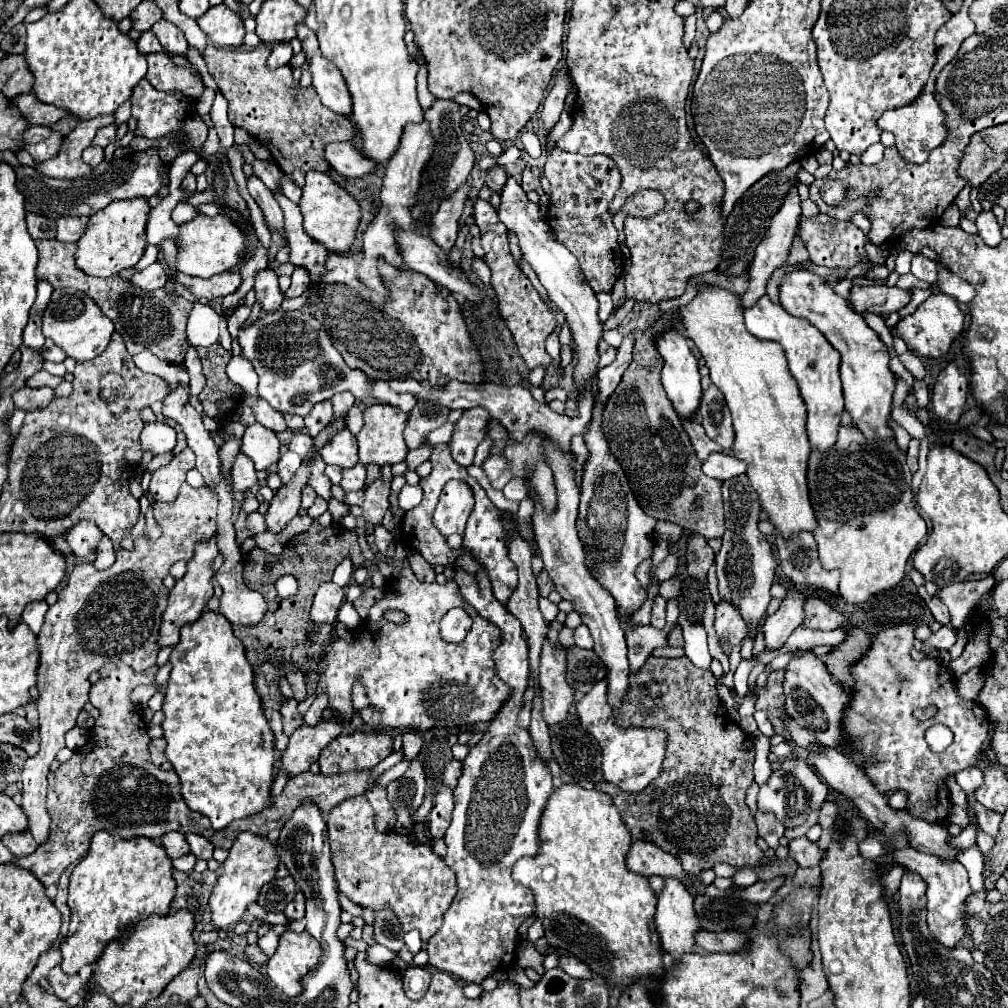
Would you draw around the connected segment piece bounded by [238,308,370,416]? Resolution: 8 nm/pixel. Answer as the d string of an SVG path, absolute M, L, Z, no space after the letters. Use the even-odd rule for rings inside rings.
M278 308L274 312L264 312L264 316L240 328L238 344L242 348L240 356L250 360L260 376L258 394L278 412L306 416L316 402L328 400L338 392L352 392L356 400L370 396L370 378L344 364L340 352L332 346L320 322L306 310L284 312ZM302 356L312 358L302 360Z

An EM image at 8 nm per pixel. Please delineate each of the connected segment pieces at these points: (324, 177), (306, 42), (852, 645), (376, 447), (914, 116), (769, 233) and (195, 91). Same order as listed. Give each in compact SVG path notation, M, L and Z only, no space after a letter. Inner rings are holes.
M308 172L306 174L306 186L300 200L300 210L304 216L304 230L310 238L322 242L328 252L348 252L354 244L356 230L360 224L360 204L356 198L352 198L346 188L342 188L338 182L334 182L328 174L322 172Z
M300 24L298 38L302 40L306 58L310 58L312 86L318 92L322 104L340 116L352 116L352 96L348 92L348 86L344 84L344 76L340 70L336 70L336 66L332 66L332 62L328 62L320 54L314 42L316 34L306 24Z
M848 626L848 638L826 656L826 666L830 674L836 678L836 682L840 682L844 688L854 686L850 666L856 664L864 656L864 650L868 650L870 646L872 638L864 630Z
M374 404L366 408L364 428L356 436L360 446L360 462L372 462L378 466L402 462L408 454L408 446L402 436L406 422L408 414L398 406Z
M930 80L924 88L924 92L920 94L920 98L916 98L916 102L912 102L912 106L902 106L896 110L888 110L880 116L878 120L878 128L880 130L888 130L894 134L896 138L896 148L902 156L902 160L906 162L914 162L914 164L922 164L928 160L930 152L940 146L946 138L946 130L944 130L944 112L940 110L938 102L934 100L934 82Z
M794 186L794 188L786 194L784 204L780 206L780 210L776 212L776 216L772 218L770 228L766 230L764 240L762 240L760 246L756 248L756 256L754 256L754 262L752 262L752 268L750 268L750 286L748 286L748 292L742 296L742 306L744 306L744 308L752 306L762 294L766 294L766 282L768 282L770 274L772 274L776 268L782 268L782 266L786 264L788 250L790 250L792 240L794 240L794 234L796 234L796 230L798 230L800 214L802 214L800 196L798 196L798 188Z
M166 52L146 54L146 60L148 60L146 80L156 90L180 92L180 94L184 94L186 98L192 98L192 100L198 100L200 94L204 92L202 78L200 78L194 64L188 62L184 68L176 66L174 60Z

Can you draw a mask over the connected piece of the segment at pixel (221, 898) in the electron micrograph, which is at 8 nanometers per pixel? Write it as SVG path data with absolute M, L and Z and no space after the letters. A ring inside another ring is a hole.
M242 832L234 846L228 852L228 858L220 870L218 882L214 886L214 892L210 896L210 908L212 908L212 924L214 926L230 926L240 922L242 914L246 912L246 906L254 902L266 882L270 882L276 876L280 858L276 852L276 846L268 840L268 836Z

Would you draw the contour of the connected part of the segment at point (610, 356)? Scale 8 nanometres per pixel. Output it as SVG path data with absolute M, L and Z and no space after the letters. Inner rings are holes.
M600 342L600 344L598 344L598 356L600 356L598 368L604 368L604 366L608 366L608 364L614 362L614 358L616 358L616 348L608 346L606 342Z

